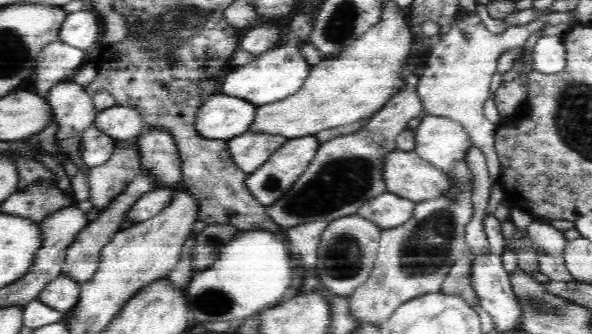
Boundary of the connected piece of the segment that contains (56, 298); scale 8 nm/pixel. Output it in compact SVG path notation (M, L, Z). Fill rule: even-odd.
M60 274L46 284L37 299L58 312L66 313L76 306L80 292L81 285L72 276Z

